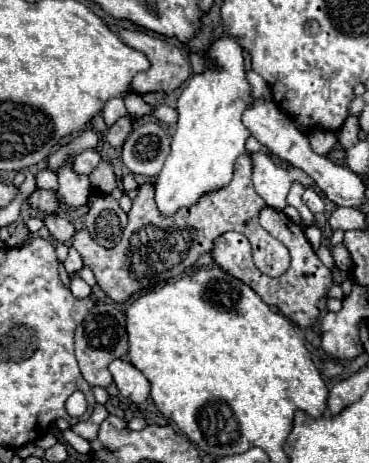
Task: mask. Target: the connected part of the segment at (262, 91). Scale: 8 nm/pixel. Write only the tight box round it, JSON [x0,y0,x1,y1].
[246,70,272,100]

